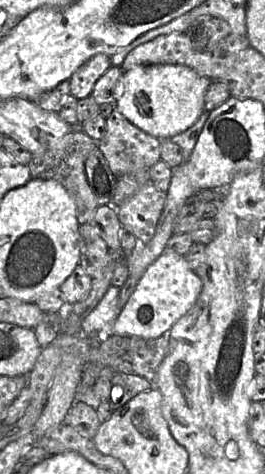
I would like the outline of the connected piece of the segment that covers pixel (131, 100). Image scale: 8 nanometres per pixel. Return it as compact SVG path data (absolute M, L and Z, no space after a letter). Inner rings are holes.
M141 65L124 69L115 88L117 109L136 127L168 140L189 129L204 110L204 96L212 80L183 65Z

